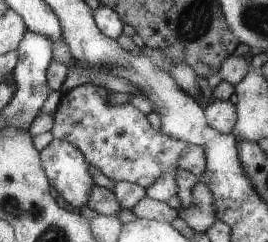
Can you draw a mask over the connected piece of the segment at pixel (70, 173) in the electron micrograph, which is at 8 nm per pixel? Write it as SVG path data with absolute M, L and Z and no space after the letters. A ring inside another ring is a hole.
M54 139L46 145L40 145L40 153L46 174L49 175L50 182L53 183L54 189L59 195L74 208L88 205L95 183L89 172L89 160L85 158L81 150L78 150L78 147L73 143Z

